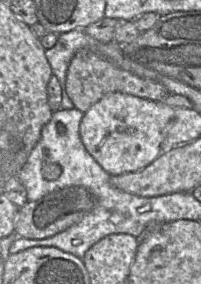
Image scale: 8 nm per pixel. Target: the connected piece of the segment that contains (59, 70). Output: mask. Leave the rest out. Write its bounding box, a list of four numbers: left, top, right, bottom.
[45,29,102,109]

